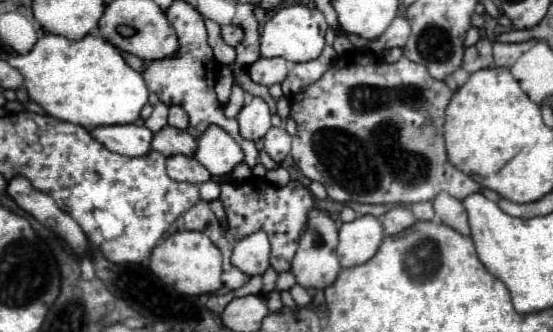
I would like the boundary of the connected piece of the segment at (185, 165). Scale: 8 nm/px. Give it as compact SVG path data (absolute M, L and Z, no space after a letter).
M183 154L171 156L167 160L167 174L175 182L203 184L211 180L211 174L207 172L207 168L203 168L203 164L199 164L193 156L183 156Z

